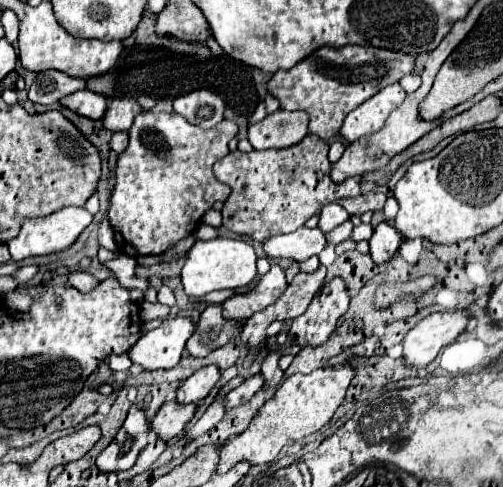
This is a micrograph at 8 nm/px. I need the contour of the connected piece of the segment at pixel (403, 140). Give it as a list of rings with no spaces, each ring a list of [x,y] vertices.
[[[437,46],[437,48],[427,56],[427,60],[425,60],[425,72],[421,74],[423,84],[419,86],[419,90],[415,90],[413,94],[407,94],[405,102],[403,102],[397,110],[393,110],[393,112],[389,114],[385,126],[383,126],[379,132],[375,132],[375,134],[369,136],[369,142],[367,142],[367,136],[365,136],[365,138],[359,138],[359,140],[351,142],[351,144],[345,148],[341,160],[335,162],[335,164],[333,164],[333,170],[331,170],[331,178],[333,178],[335,182],[343,182],[343,180],[349,178],[349,176],[361,176],[363,172],[371,172],[371,170],[377,170],[377,168],[385,166],[395,154],[403,152],[403,150],[409,148],[413,142],[417,142],[421,136],[425,136],[429,130],[433,130],[435,126],[439,126],[439,120],[435,120],[435,122],[425,122],[425,120],[419,116],[419,104],[421,104],[421,100],[429,94],[429,90],[431,90],[431,86],[433,86],[433,80],[435,80],[435,76],[437,76],[437,72],[439,72],[441,66],[443,66],[441,48]]]

